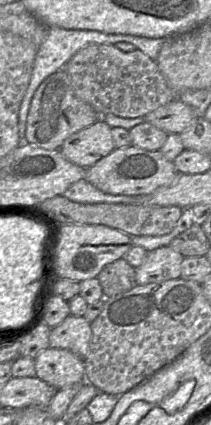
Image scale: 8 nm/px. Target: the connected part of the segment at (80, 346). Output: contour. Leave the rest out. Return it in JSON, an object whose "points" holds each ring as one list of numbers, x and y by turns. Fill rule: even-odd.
{"points":[[67,316,62,323,51,329,49,345,67,349,84,359,88,353,92,336,91,323,84,316]]}

